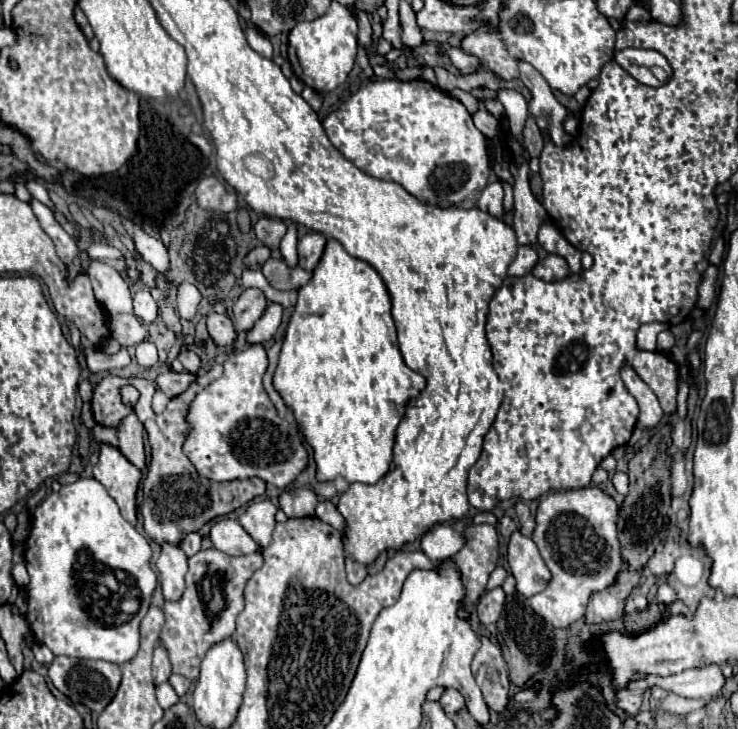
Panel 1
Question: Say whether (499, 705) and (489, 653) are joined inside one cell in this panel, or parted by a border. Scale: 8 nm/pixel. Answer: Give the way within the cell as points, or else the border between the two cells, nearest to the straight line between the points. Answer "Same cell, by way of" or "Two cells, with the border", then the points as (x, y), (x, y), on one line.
Same cell, by way of (496, 679)

